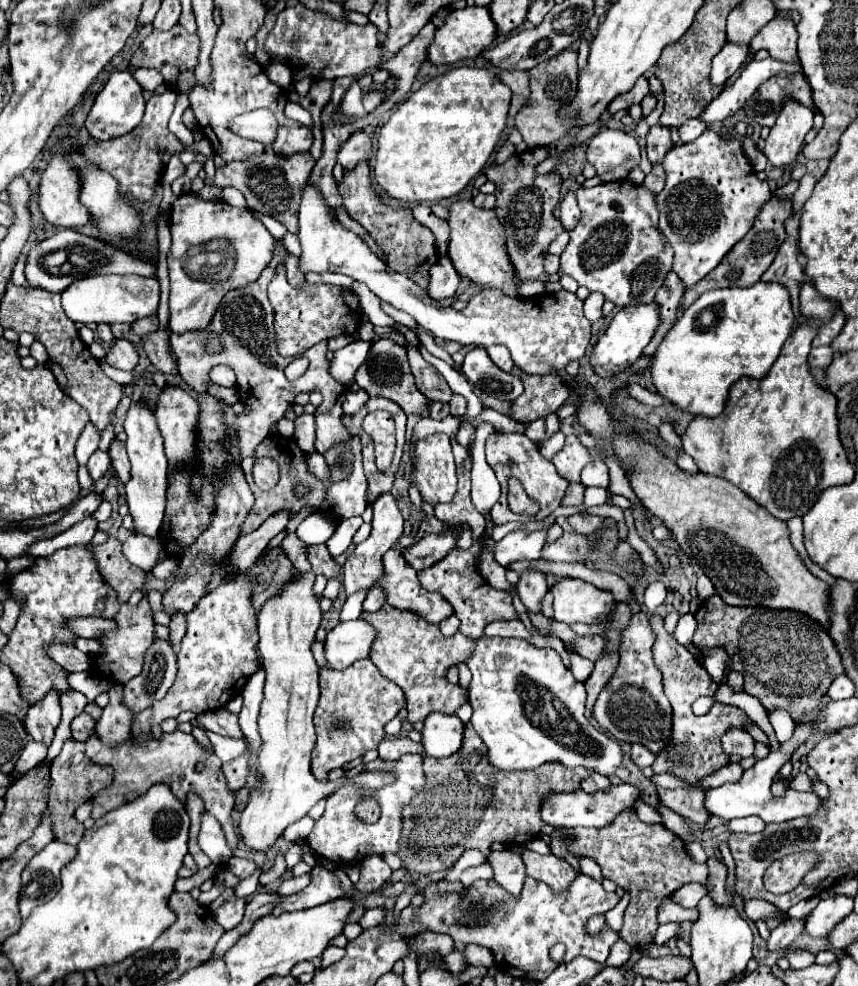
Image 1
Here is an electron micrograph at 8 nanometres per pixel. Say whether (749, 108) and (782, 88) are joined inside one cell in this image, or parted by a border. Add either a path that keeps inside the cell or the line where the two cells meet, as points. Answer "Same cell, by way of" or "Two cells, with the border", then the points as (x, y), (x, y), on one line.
Same cell, by way of (765, 95)

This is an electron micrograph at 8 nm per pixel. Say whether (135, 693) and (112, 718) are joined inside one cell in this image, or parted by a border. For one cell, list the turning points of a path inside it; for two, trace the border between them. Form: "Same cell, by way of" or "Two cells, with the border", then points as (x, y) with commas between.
Two cells, with the border (124, 686), (123, 701), (125, 701), (125, 705), (135, 715)

